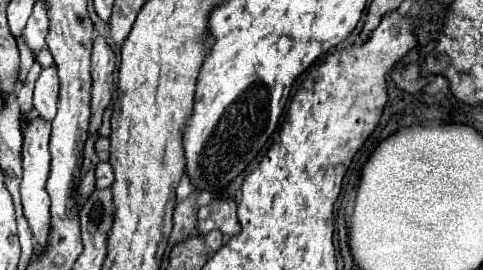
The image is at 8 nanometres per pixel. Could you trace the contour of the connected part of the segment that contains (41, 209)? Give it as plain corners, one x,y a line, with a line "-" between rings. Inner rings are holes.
33,118
29,124
29,130
23,134
23,180
21,180
21,202
23,202
23,214
29,222
29,228
35,238
35,250
45,250
51,216
49,216
49,196
45,190
49,170
51,170
51,156
49,156
49,136
51,126
47,122
41,122
41,118

